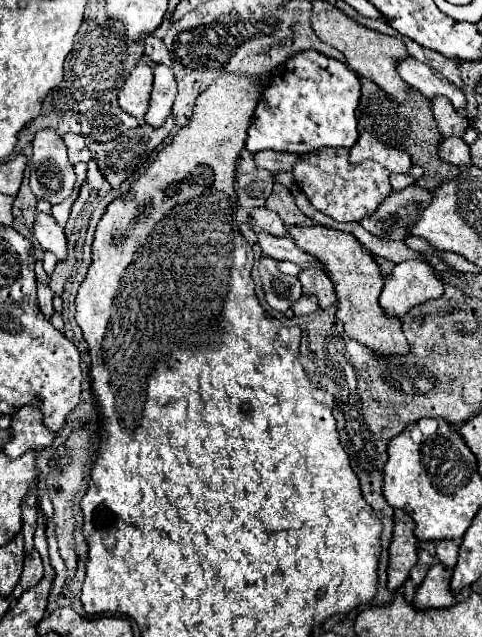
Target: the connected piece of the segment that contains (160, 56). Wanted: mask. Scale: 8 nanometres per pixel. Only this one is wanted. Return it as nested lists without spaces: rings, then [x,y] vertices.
[[[149,34],[149,36],[145,38],[145,54],[147,54],[155,64],[163,64],[163,66],[173,68],[173,60],[171,60],[167,48],[165,48],[165,42],[159,40],[159,38],[155,38],[153,34]]]

